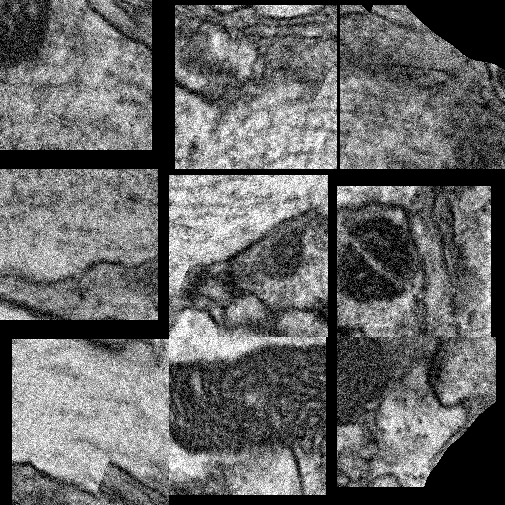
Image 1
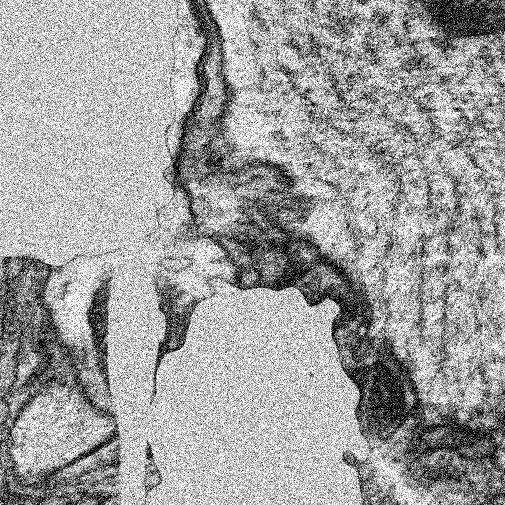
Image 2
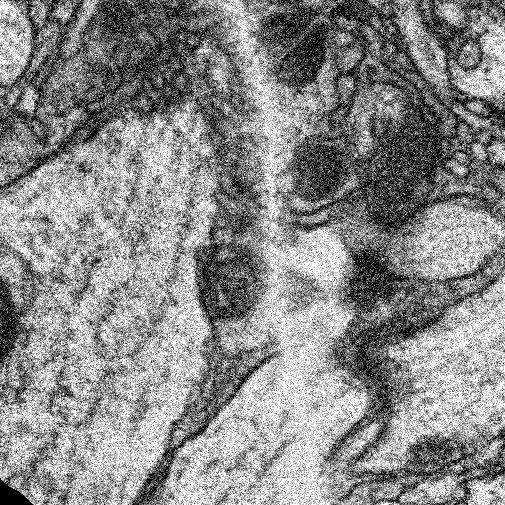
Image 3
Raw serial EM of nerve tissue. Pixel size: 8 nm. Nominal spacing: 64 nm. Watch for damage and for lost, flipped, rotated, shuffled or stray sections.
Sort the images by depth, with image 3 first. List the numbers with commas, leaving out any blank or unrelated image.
3, 1, 2

